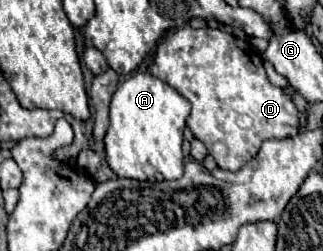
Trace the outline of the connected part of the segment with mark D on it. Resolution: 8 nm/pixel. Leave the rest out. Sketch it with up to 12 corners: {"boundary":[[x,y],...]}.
{"boundary":[[185,26],[151,72],[191,102],[221,170],[293,136],[299,110],[247,42]]}

